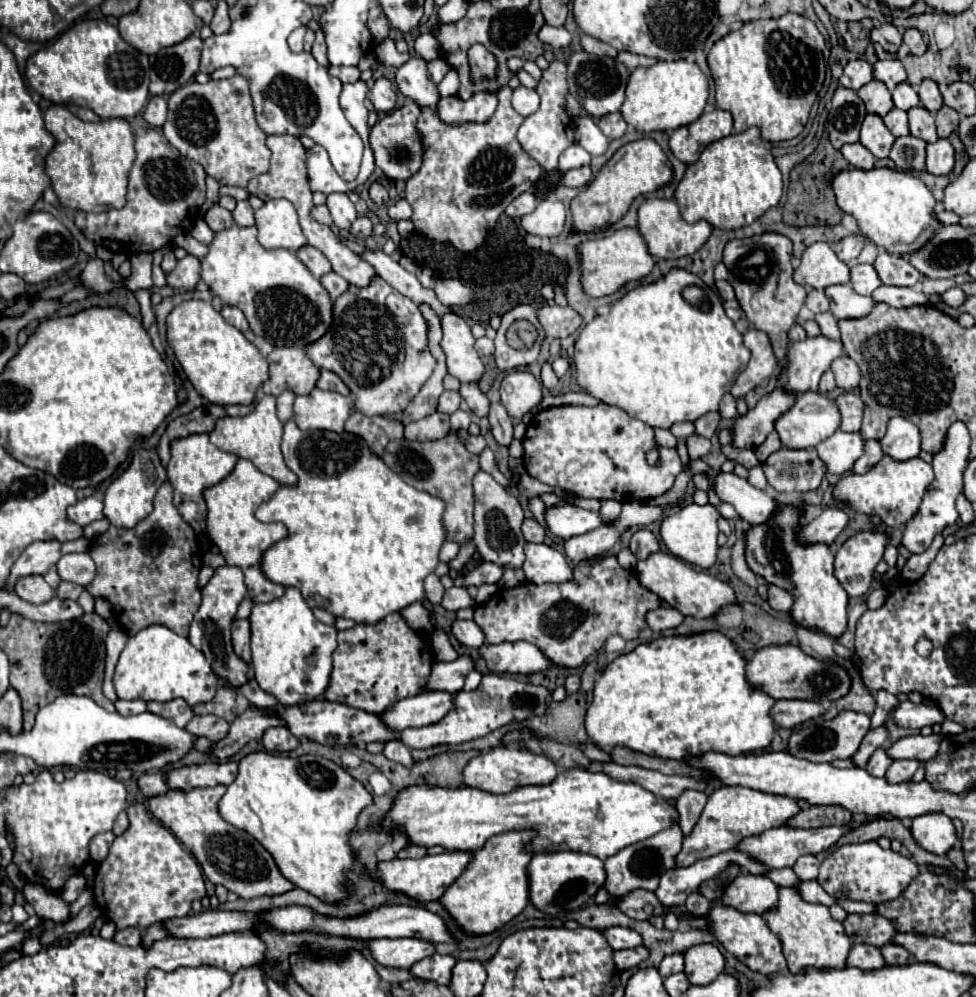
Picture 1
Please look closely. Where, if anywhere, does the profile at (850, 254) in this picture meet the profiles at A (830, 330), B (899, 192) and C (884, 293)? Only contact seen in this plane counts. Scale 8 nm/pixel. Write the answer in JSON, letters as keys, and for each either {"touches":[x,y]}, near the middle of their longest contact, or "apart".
{"A":"apart","B":{"touches":[862,235]},"C":"apart"}

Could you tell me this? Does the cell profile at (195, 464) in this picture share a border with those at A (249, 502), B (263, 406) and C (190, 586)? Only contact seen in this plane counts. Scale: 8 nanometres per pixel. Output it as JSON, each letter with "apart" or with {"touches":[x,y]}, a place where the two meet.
{"A":{"touches":[209,487]},"B":{"touches":[220,448]},"C":{"touches":[178,510]}}

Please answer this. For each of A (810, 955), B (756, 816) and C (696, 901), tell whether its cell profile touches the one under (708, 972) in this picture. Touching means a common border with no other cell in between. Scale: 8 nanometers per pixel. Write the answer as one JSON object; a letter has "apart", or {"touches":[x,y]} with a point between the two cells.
{"A":"apart","B":"apart","C":"apart"}

